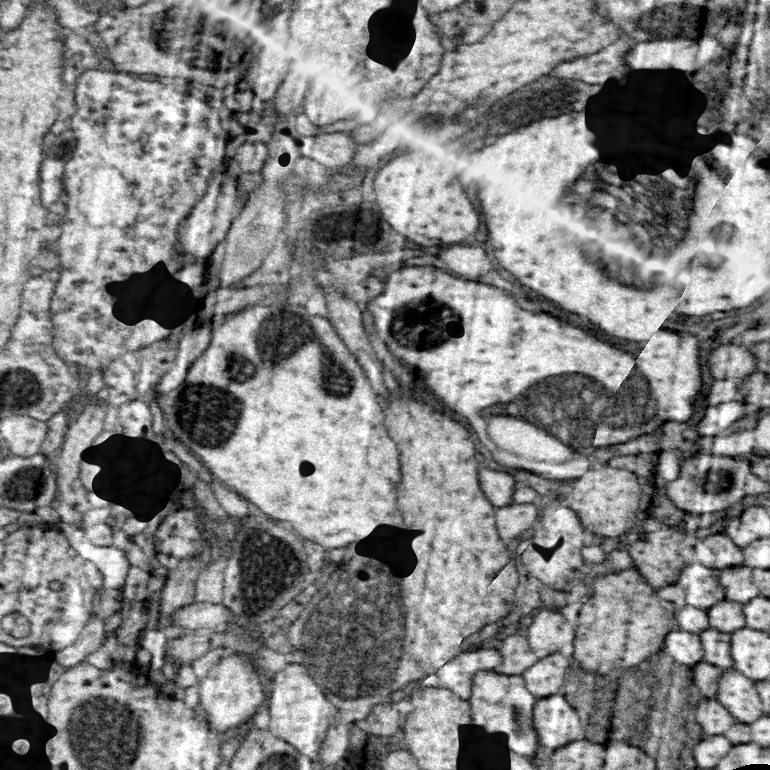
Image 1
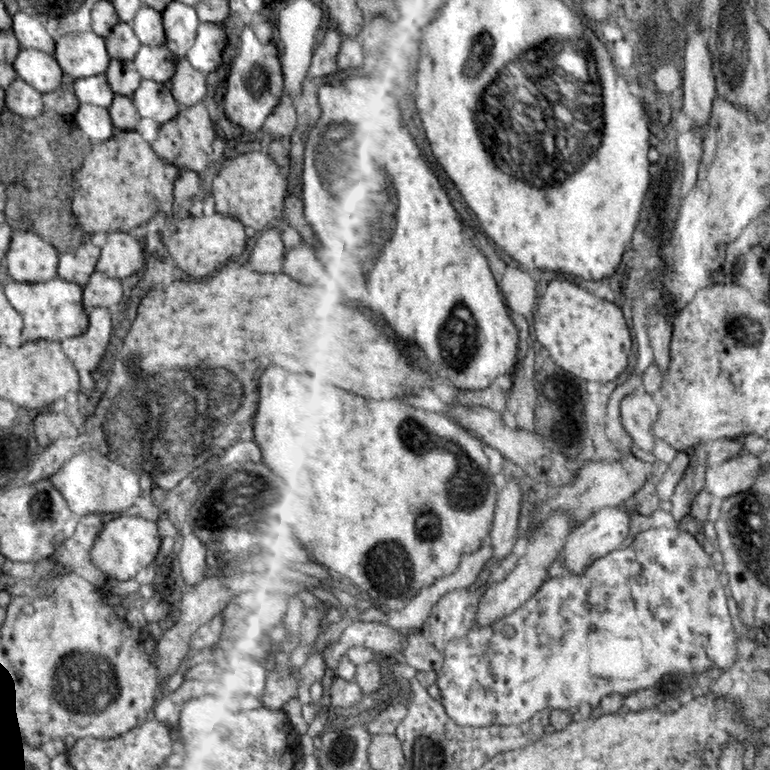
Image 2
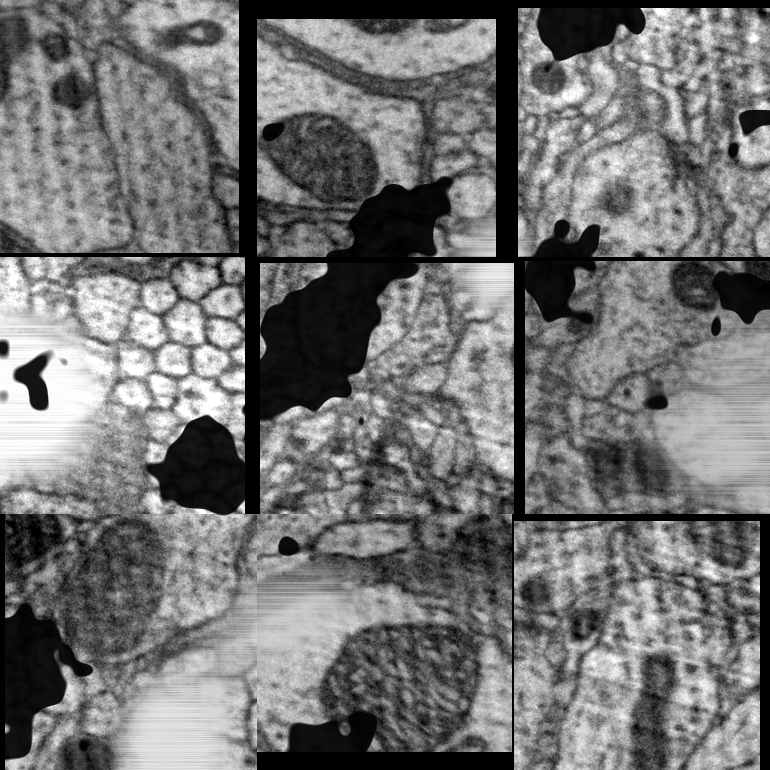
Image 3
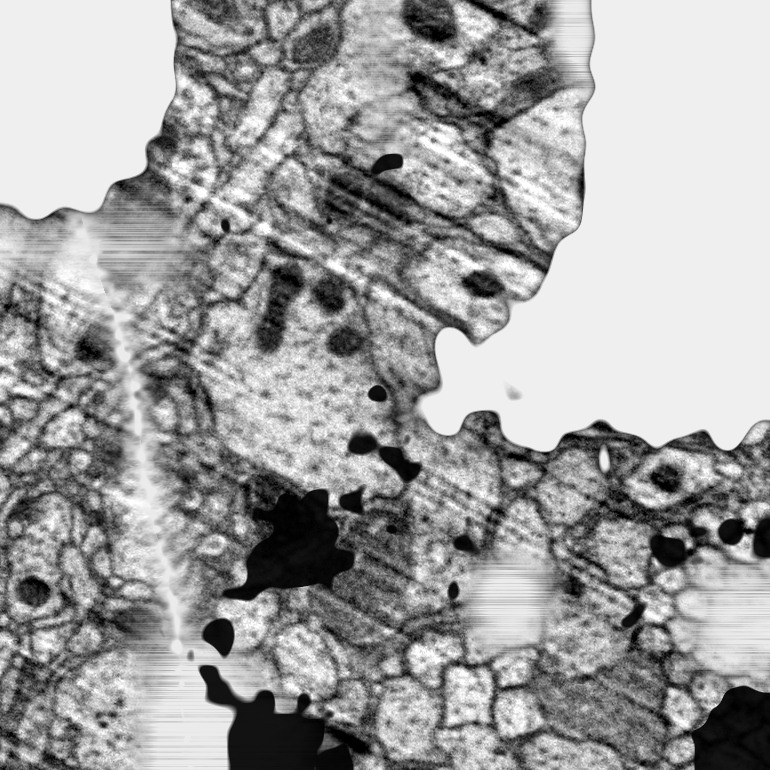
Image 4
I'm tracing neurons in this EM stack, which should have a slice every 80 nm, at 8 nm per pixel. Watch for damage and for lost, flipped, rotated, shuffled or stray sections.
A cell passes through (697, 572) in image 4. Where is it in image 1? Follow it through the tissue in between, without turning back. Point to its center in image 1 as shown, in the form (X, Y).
(736, 580)

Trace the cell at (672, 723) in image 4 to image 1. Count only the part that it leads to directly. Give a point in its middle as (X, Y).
(713, 717)

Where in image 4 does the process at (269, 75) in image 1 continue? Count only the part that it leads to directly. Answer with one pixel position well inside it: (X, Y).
(282, 15)

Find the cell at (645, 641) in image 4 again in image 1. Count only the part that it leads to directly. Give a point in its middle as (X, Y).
(687, 648)

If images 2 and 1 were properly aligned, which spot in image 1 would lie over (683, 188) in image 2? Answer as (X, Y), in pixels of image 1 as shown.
(546, 77)

